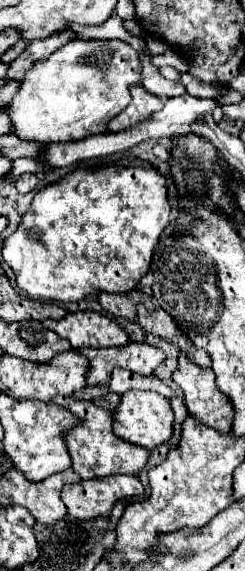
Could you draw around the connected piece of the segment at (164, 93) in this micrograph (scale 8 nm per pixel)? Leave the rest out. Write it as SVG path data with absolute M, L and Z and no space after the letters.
M140 53L140 63L142 63L142 73L146 73L146 77L142 79L142 85L144 85L150 93L154 93L154 95L158 95L158 97L162 97L162 99L184 93L184 87L182 87L182 85L178 85L178 83L174 83L174 81L166 81L166 79L160 75L160 71L152 65L152 59L150 59L148 53Z

